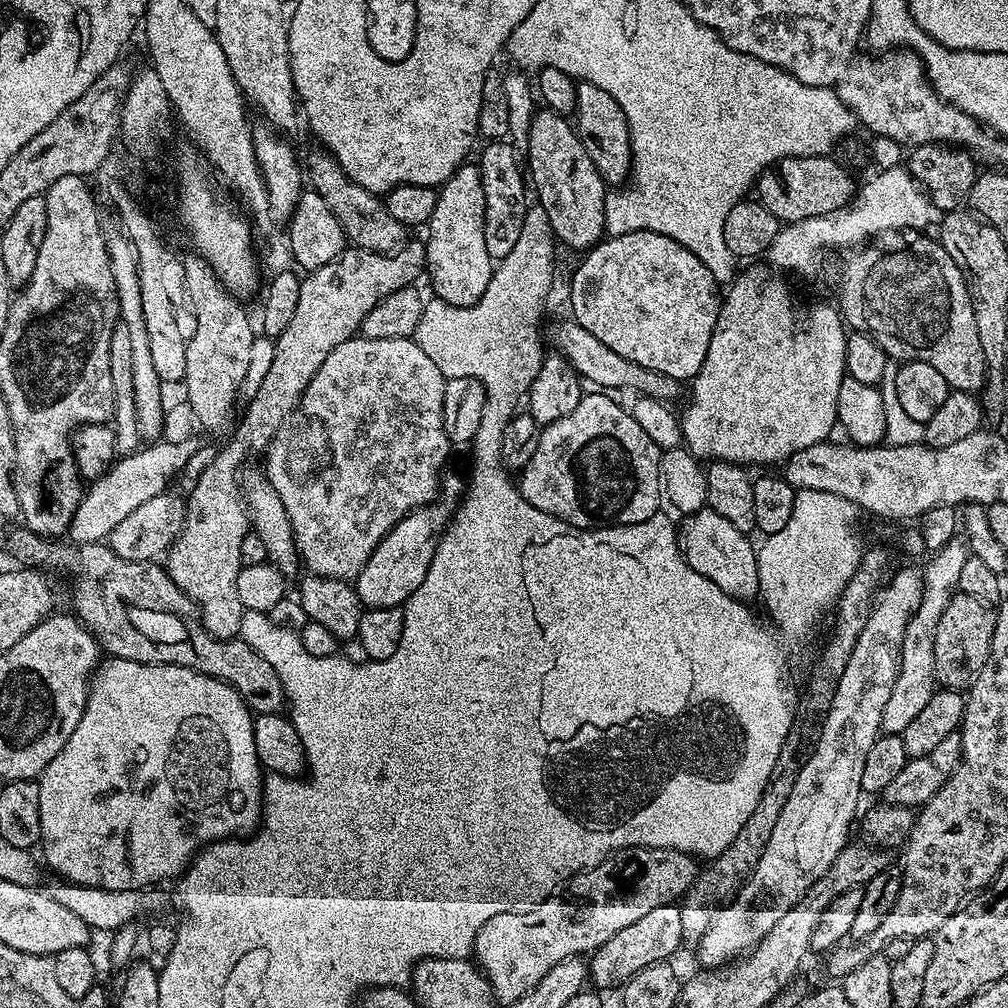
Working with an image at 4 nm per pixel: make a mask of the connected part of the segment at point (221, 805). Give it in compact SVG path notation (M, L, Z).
M115 655L106 660L97 667L90 681L88 701L78 726L74 726L74 734L70 734L70 742L58 750L50 766L46 766L46 770L38 777L38 783L42 814L40 838L45 862L60 875L57 877L67 883L85 888L105 888L113 892L156 886L159 880L171 881L183 873L201 848L215 844L218 840L244 838L255 832L262 815L264 786L260 759L253 744L253 713L229 684L181 664L143 664Z

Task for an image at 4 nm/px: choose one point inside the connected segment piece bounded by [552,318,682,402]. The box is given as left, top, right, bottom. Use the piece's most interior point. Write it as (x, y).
(592, 360)

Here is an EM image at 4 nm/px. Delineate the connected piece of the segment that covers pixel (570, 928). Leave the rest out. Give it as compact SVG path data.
M622 848L593 868L576 873L567 881L563 891L549 896L540 904L527 910L496 914L490 918L490 922L486 922L486 926L482 926L482 930L478 930L474 945L475 963L490 982L493 997L499 1003L501 1000L504 1006L511 1006L518 998L522 998L522 994L530 994L530 990L534 990L534 986L538 986L538 982L542 982L542 978L546 978L546 974L553 966L558 966L558 962L571 956L591 954L610 942L618 930L634 926L634 922L650 914L650 910L676 904L696 880L696 864L697 861L687 852L676 852L673 848Z

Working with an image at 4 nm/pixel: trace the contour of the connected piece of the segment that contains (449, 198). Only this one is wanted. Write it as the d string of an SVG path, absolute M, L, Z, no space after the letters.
M475 163L461 164L447 182L439 185L434 214L428 220L426 231L426 280L428 276L434 296L452 306L474 306L489 285L494 267L490 254L486 254L484 195L480 169Z

